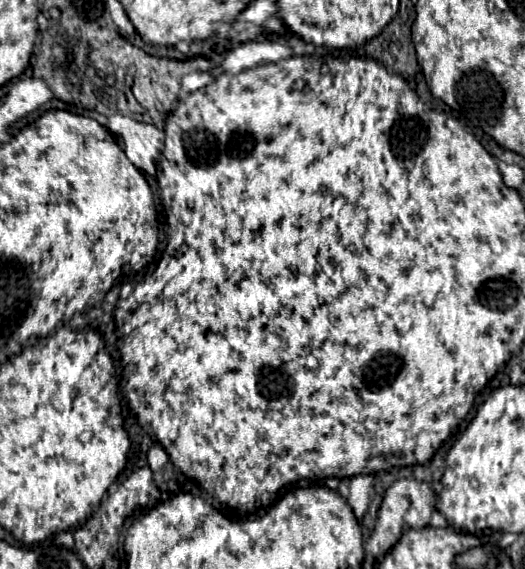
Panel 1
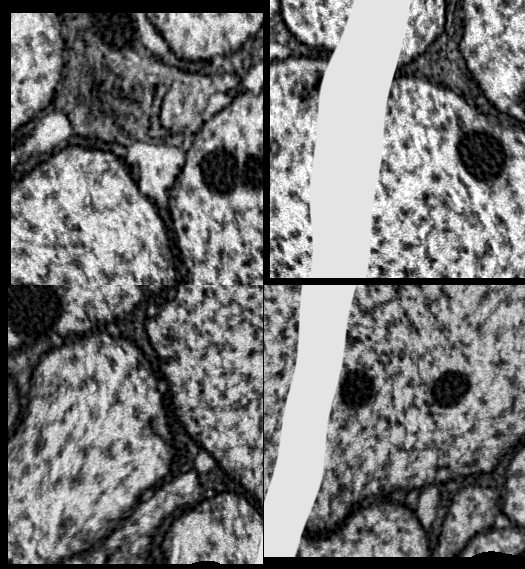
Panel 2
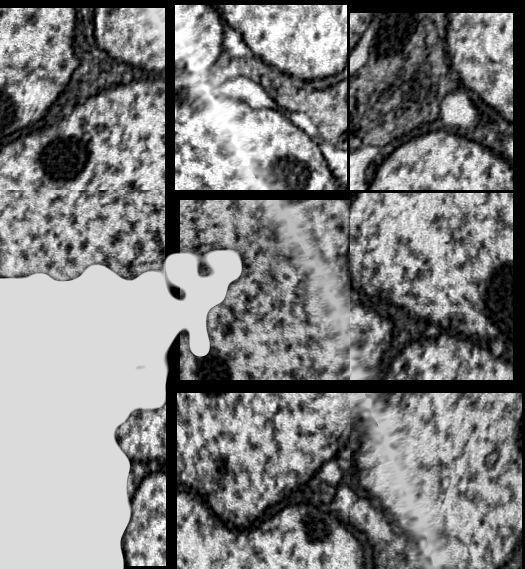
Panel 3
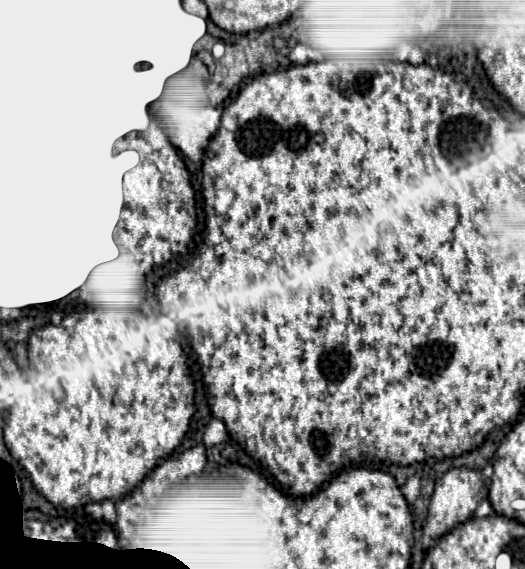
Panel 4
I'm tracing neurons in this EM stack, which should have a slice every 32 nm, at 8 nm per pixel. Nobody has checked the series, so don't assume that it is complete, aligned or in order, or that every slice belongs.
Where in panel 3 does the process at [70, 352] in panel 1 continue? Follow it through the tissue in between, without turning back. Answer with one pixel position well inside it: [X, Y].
[421, 468]

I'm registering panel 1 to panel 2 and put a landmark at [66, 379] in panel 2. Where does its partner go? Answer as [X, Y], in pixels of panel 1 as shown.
[25, 383]

